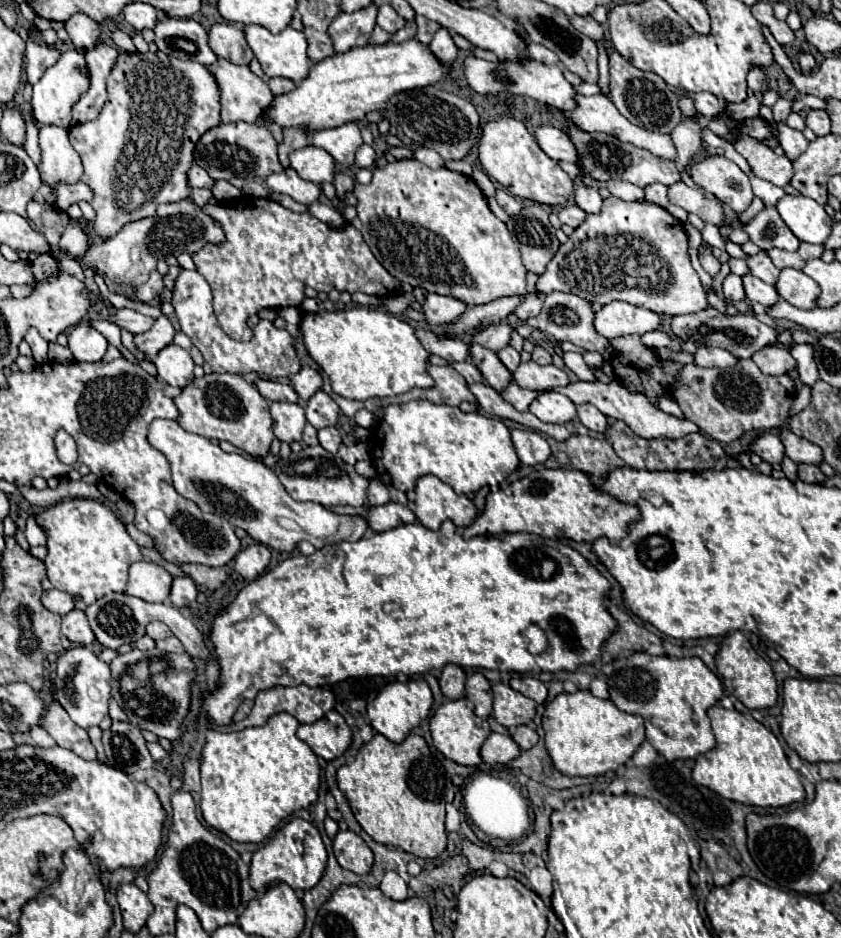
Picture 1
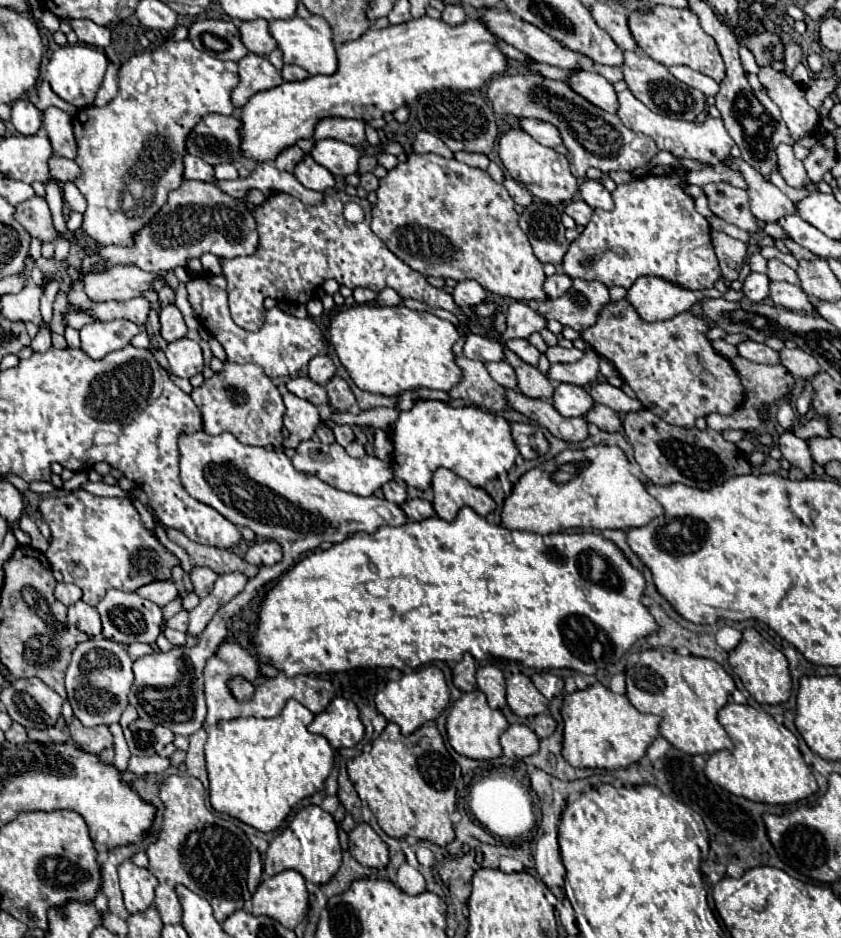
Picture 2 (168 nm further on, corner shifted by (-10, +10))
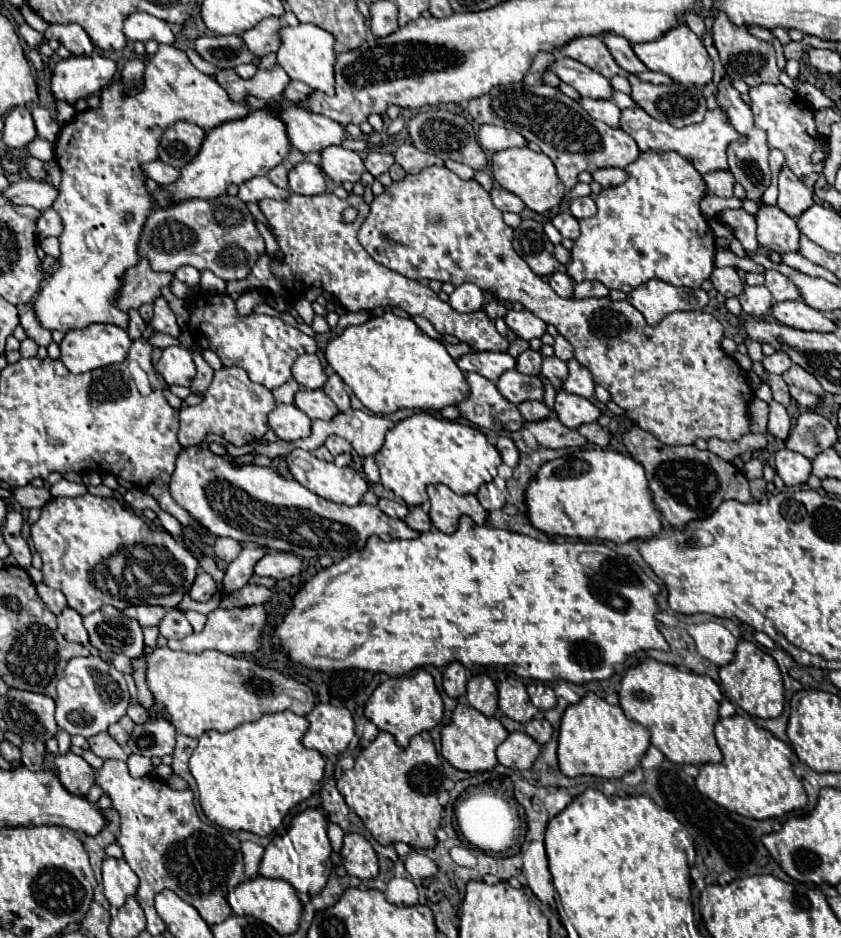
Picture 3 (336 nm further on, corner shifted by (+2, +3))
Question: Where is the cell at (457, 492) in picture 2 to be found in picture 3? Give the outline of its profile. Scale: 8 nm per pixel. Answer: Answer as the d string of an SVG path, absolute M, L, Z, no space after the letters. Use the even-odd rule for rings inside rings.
M430 484L428 500L430 500L430 512L428 512L430 520L440 532L452 534L462 514L468 514L480 526L486 524L488 512L482 508L482 504L474 494L458 496L446 484Z

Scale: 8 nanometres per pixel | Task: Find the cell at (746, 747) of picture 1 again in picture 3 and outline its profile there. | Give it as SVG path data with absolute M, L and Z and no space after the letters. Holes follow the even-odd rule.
M744 716L720 718L716 722L716 742L724 754L724 760L718 764L700 766L696 788L704 796L730 812L738 812L756 820L776 818L806 806L804 786L794 776L792 764L788 760L793 754L790 745L774 738L768 730L756 726Z

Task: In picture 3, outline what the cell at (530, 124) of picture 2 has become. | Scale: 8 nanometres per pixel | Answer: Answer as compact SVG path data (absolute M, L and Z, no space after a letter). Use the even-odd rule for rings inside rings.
M482 126L478 130L478 140L482 148L488 148L492 152L512 148L512 146L528 146L526 138L522 134L516 134L516 130L508 130L502 126Z

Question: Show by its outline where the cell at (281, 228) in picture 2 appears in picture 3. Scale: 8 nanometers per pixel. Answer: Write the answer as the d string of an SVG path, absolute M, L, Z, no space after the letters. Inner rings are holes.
M292 194L288 200L282 202L266 198L258 206L266 216L268 226L272 228L272 236L276 238L282 256L276 258L268 252L262 252L246 278L226 282L226 294L232 300L238 300L244 292L260 290L292 304L304 294L306 288L316 286L336 296L336 300L340 300L340 304L350 312L374 310L378 306L398 306L412 316L424 316L440 334L454 334L460 342L468 342L474 352L506 352L506 338L496 332L494 322L490 322L482 310L472 314L456 312L448 302L442 302L436 292L432 292L426 284L410 280L378 264L360 246L356 232L360 230L362 220L370 212L370 206L364 204L362 196L348 196L346 200L340 200L334 194ZM350 206L358 210L358 216L354 222L342 222L342 212Z

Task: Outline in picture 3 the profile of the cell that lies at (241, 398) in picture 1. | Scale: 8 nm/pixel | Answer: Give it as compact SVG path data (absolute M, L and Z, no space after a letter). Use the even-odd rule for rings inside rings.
M222 368L214 372L214 380L206 390L204 402L198 406L188 406L186 410L180 410L180 432L178 440L182 448L202 444L208 434L220 434L234 446L244 446L250 440L262 438L270 426L268 426L268 412L276 406L272 394L260 386L254 384L246 370L240 368Z

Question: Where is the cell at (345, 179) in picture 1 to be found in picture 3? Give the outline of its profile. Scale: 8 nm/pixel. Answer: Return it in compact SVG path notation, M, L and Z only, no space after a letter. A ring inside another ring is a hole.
M368 152L364 156L364 166L366 170L378 178L380 174L388 172L388 168L394 164L394 156L392 154L386 154L386 152Z

